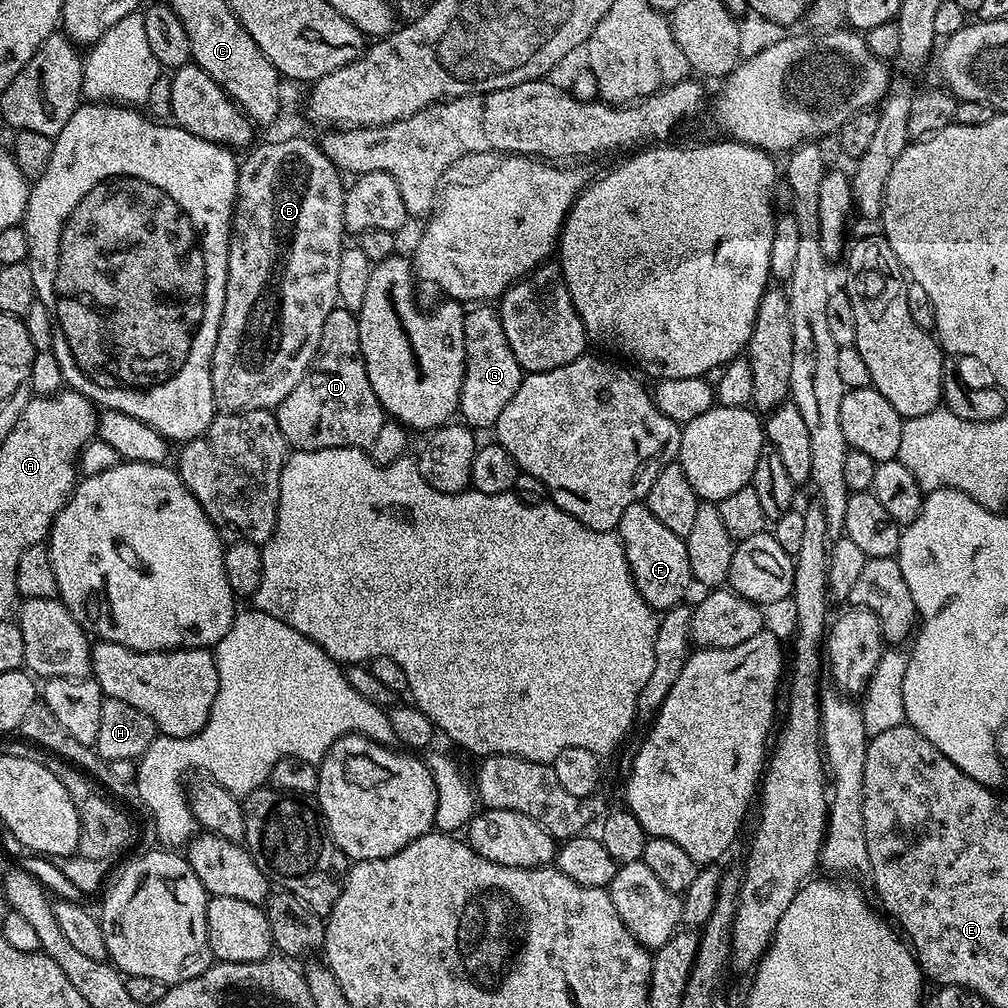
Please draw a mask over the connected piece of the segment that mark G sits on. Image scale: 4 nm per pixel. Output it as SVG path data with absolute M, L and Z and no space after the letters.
M472 306L465 311L464 341L466 362L458 416L473 430L491 429L498 422L498 414L506 410L506 402L514 398L526 373L521 368L518 358L514 358L510 342L506 342L506 330L502 330L500 313L495 307Z

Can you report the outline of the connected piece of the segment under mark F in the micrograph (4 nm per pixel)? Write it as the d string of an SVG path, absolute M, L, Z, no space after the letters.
M644 502L626 506L620 519L618 535L624 544L626 562L632 571L634 586L638 594L642 594L644 601L657 610L685 603L684 595L687 594L688 587L693 587L694 581L684 537L666 530L666 526L662 526L662 522L658 522L658 518L650 514L647 503Z

